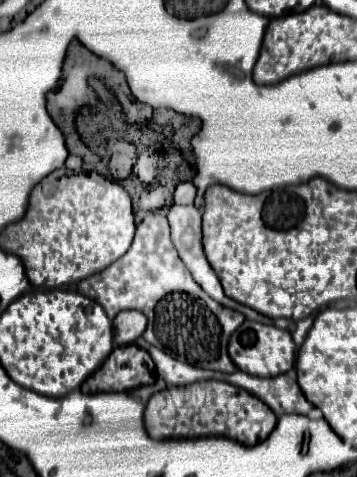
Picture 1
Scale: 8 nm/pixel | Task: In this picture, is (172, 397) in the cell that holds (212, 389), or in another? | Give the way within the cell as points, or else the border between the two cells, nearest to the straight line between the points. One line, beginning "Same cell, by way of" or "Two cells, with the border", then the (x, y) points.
Same cell, by way of (192, 392)

